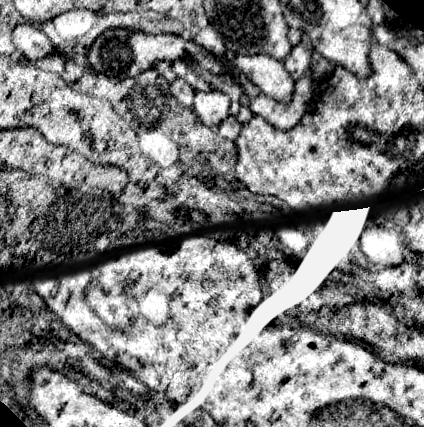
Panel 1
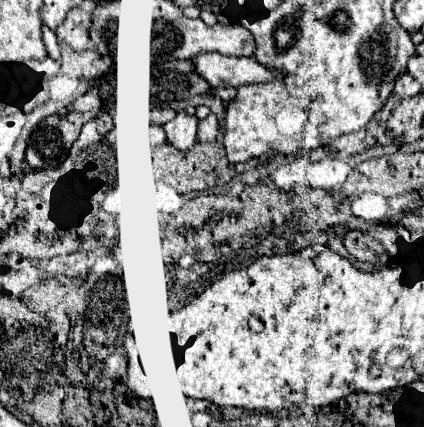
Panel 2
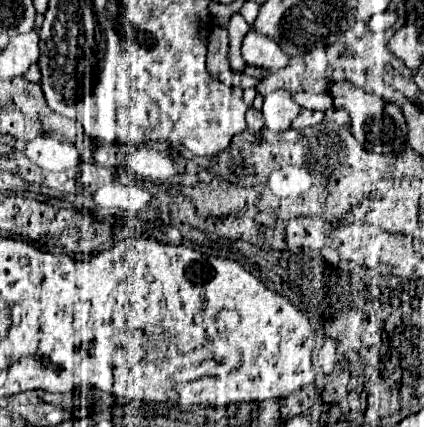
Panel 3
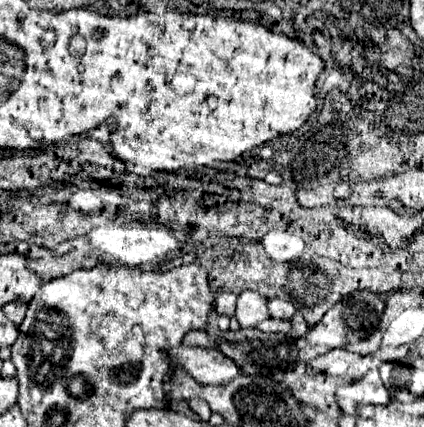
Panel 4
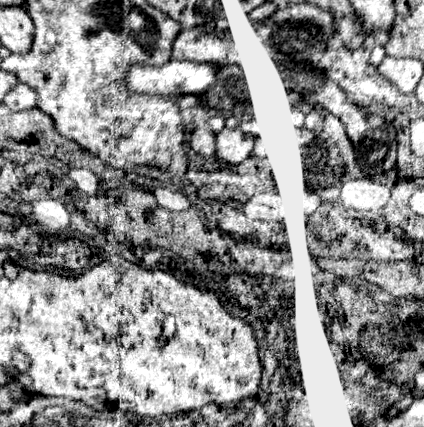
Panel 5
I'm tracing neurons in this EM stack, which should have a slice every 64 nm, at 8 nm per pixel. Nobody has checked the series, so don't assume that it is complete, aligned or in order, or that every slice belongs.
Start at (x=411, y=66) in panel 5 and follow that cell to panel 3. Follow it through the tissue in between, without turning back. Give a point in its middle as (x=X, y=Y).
(x=404, y=44)

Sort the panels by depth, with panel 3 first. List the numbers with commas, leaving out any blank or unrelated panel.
3, 1, 4, 2, 5

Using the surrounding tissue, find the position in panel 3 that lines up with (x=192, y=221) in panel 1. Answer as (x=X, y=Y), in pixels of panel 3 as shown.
(x=210, y=224)

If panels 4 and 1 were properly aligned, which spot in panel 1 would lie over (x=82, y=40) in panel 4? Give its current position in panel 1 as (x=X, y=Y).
(x=248, y=416)

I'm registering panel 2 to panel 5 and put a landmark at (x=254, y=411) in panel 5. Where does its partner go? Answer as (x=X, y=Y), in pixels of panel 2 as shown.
(x=141, y=408)

